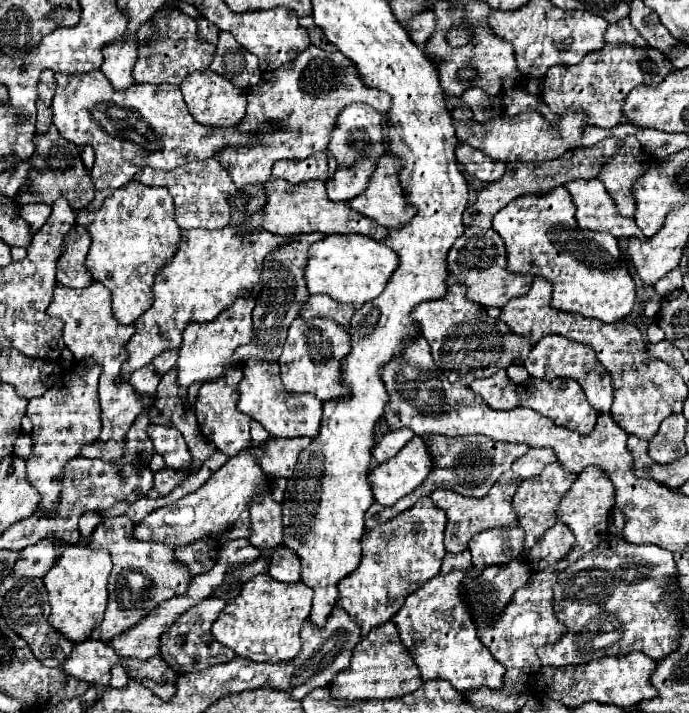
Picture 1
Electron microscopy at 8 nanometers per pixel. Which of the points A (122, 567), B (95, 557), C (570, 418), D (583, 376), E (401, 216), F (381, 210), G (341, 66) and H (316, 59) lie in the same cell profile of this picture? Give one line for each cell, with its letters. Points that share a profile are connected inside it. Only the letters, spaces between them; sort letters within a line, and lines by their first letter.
A
B
C
D
E F
G H

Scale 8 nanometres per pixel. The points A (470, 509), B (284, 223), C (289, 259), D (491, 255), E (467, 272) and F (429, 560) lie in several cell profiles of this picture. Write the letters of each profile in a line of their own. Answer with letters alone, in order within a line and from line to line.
A
B
C
D E
F

